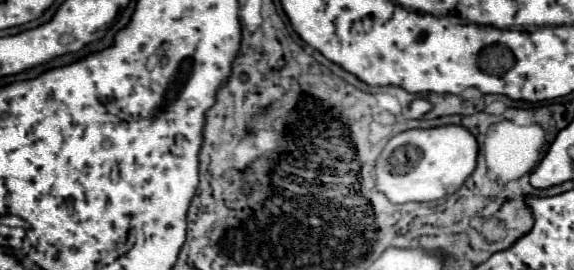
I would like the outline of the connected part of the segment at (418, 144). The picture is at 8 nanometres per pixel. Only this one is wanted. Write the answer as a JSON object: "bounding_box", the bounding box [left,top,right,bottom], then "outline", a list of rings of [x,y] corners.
{"bounding_box":[375,125,477,203],"outline":[[[459,125],[411,129],[389,139],[375,165],[375,189],[391,203],[427,203],[455,193],[475,171],[477,141]]]}

